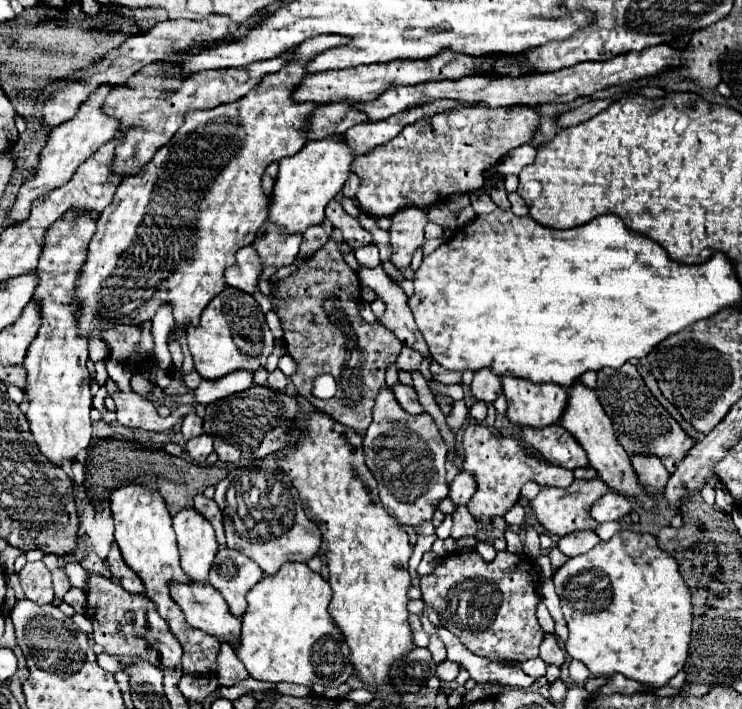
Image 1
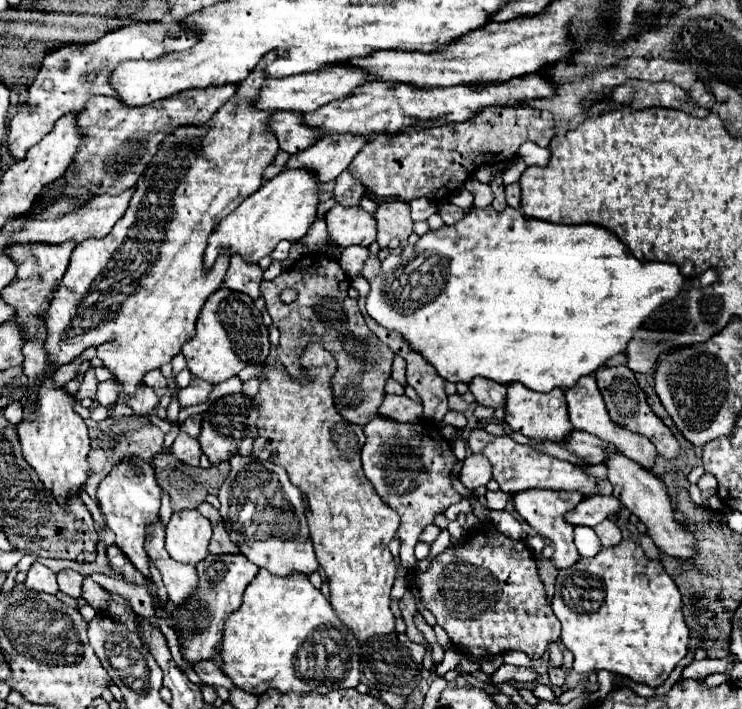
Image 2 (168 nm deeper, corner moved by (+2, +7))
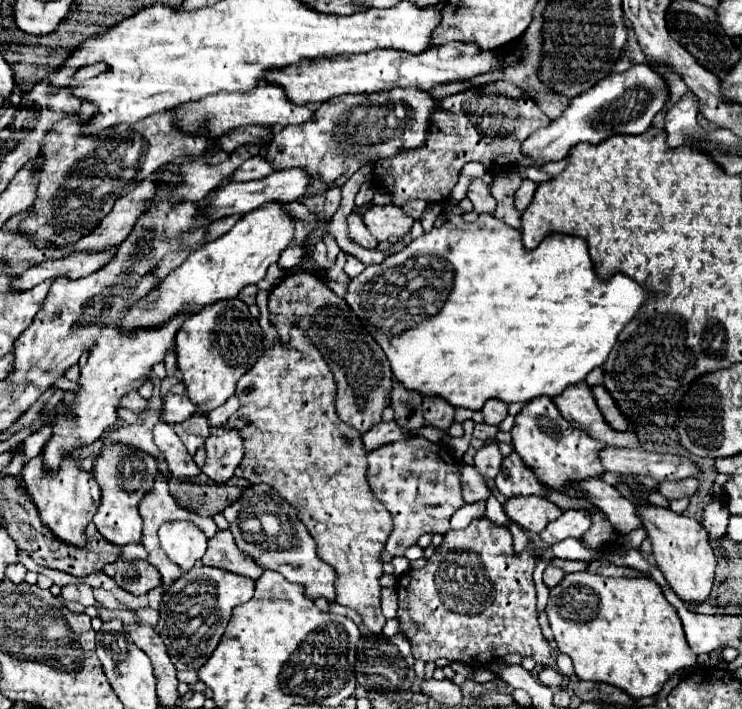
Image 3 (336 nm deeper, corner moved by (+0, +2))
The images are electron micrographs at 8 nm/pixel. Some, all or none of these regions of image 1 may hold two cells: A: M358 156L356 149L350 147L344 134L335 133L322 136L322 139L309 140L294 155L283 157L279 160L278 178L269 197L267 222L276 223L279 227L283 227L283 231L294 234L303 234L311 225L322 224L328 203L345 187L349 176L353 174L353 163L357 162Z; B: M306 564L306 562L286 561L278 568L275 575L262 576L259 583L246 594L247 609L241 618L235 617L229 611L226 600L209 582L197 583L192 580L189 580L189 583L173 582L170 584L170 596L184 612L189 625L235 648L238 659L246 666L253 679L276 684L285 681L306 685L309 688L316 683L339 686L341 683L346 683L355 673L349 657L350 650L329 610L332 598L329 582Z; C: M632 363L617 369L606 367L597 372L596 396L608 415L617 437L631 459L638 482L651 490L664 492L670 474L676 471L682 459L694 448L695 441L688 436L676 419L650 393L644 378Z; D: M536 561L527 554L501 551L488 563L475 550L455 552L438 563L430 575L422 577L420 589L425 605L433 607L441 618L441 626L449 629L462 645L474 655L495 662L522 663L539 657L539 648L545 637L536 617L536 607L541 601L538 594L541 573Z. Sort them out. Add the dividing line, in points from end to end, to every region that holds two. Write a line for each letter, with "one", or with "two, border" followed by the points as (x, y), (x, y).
A: one
B: two, border (241, 618), (240, 640), (236, 648)
C: two, border (631, 459), (635, 455), (653, 454), (670, 473)
D: one

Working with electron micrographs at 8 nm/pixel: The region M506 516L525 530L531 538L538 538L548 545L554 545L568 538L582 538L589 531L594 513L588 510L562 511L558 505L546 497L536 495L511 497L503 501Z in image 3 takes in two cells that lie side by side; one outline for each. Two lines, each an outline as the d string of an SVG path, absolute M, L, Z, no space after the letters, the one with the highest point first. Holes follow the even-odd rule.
M536 495L511 497L503 501L506 516L525 530L531 538L538 538L548 523L562 515L562 509L546 497Z
M588 510L563 511L555 521L548 523L538 539L554 545L568 538L582 538L591 527L593 515L594 513Z

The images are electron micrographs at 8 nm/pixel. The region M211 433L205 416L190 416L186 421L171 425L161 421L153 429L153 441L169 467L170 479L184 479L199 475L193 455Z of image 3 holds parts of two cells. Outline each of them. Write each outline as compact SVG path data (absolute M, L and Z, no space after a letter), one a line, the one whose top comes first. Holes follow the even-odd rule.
M190 416L186 421L173 425L173 428L192 456L204 445L211 433L211 426L205 416Z
M161 420L156 423L153 429L153 441L160 449L162 459L168 463L170 479L191 478L201 473L193 456L188 453L170 423Z

